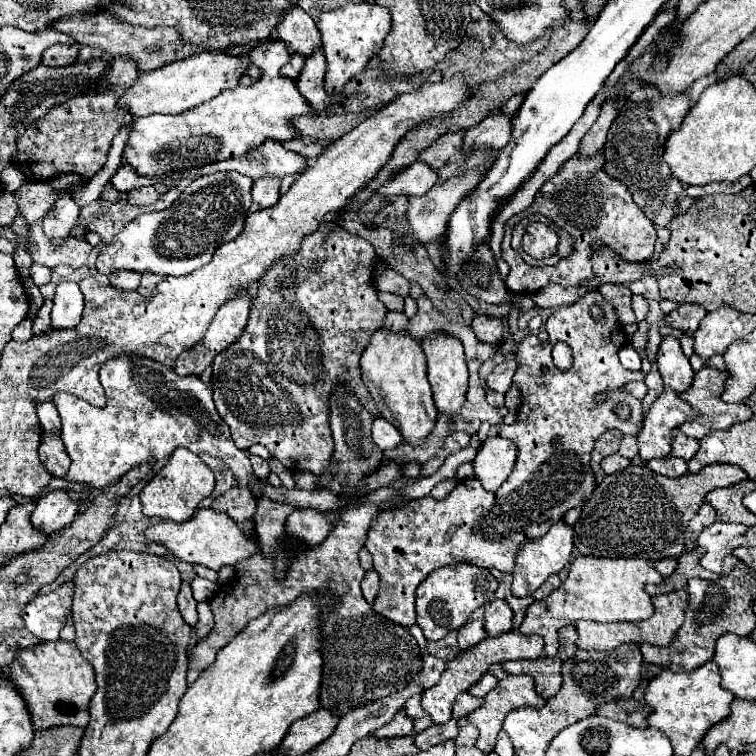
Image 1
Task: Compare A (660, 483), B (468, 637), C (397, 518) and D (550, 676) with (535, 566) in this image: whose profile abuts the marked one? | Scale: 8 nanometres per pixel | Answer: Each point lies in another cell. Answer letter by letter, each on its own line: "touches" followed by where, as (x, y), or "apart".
A: touches (573, 536)
B: apart
C: touches (531, 537)
D: apart

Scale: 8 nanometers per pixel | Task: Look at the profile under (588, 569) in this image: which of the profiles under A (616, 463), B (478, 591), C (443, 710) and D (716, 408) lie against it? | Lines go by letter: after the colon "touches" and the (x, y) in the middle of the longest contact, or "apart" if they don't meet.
A: apart
B: apart
C: touches (535, 634)
D: apart

